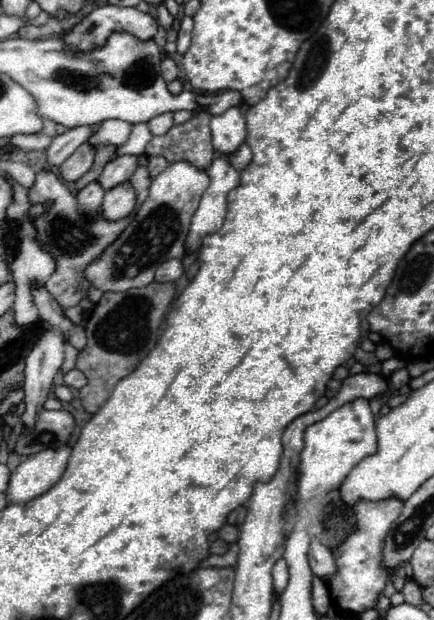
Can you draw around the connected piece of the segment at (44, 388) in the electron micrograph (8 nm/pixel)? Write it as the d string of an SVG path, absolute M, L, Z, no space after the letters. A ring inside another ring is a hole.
M46 330L38 342L34 344L32 352L26 356L26 370L24 370L24 404L26 410L22 414L22 424L32 428L38 420L42 404L48 398L52 378L62 366L64 360L64 338L56 330Z

